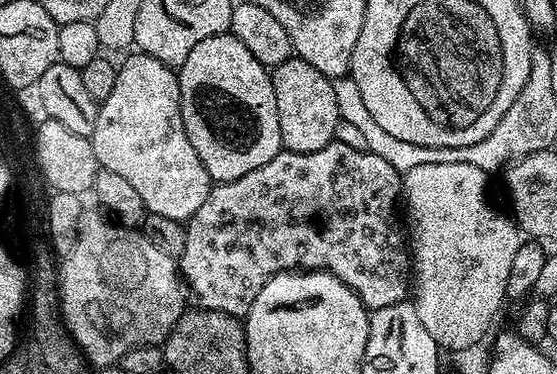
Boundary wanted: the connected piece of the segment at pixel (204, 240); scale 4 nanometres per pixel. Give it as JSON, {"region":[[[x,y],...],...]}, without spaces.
{"region":[[[331,142],[315,153],[282,150],[267,165],[251,169],[230,183],[210,186],[207,201],[185,223],[187,245],[179,256],[179,275],[207,311],[244,317],[259,297],[259,289],[280,271],[304,265],[312,271],[330,270],[361,296],[366,308],[404,302],[413,279],[413,260],[400,206],[402,174],[375,153]]]}

